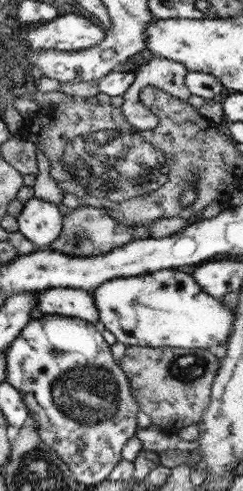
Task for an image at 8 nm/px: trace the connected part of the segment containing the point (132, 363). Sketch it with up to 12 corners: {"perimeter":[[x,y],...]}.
{"perimeter":[[127,346],[119,364],[152,427],[201,421],[211,349]]}

